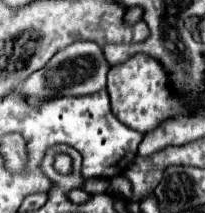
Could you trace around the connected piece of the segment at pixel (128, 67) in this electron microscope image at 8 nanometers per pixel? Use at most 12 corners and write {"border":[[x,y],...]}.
{"border":[[135,55],[111,67],[115,117],[149,133],[183,113],[161,63]]}

